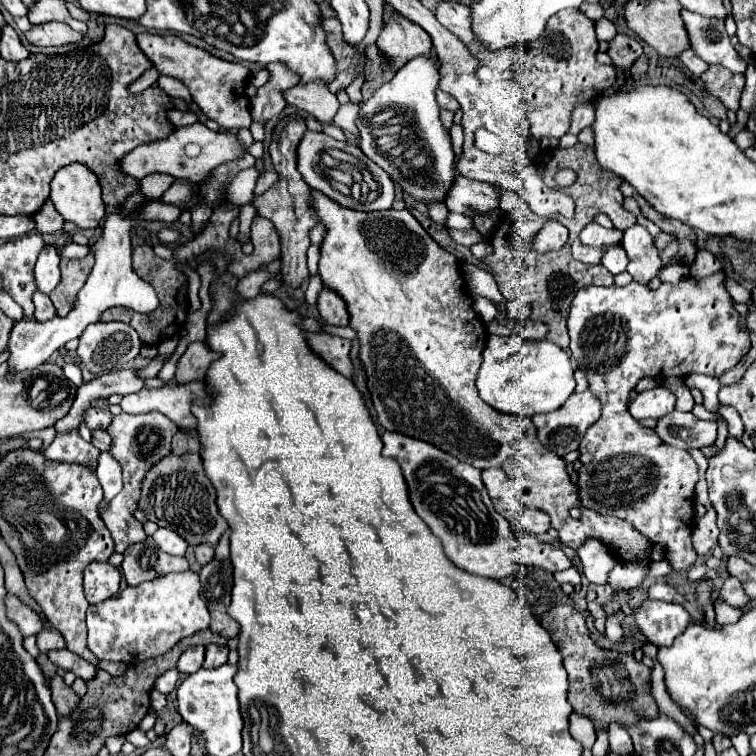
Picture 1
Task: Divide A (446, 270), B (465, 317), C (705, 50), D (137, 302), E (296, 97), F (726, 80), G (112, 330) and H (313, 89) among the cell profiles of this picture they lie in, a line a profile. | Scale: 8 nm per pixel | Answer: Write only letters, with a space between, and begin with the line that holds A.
A B
C
D
E H
F
G

